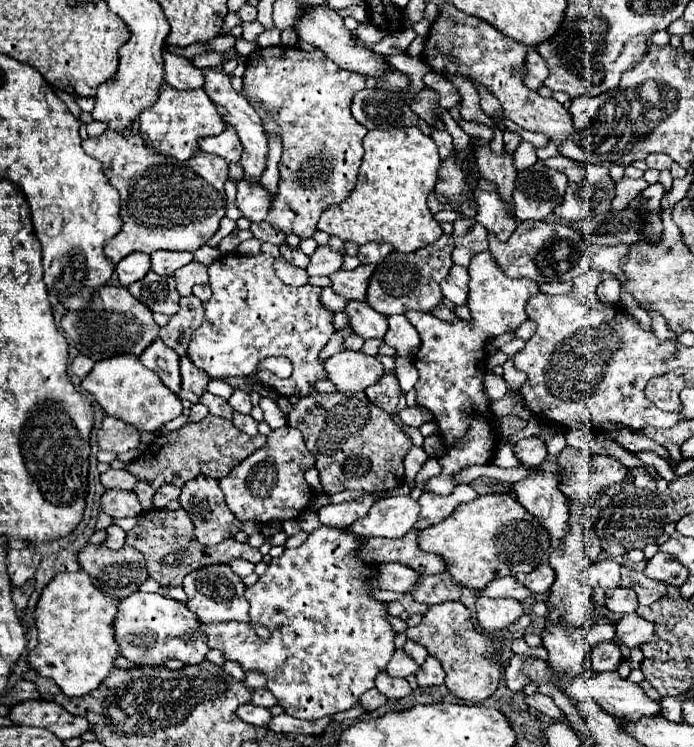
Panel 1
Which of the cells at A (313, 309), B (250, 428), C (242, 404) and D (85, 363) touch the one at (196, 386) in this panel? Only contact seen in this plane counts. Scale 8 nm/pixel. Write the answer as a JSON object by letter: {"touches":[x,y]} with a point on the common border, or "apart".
{"A":{"touches":[198,368]},"B":"apart","C":"apart","D":"apart"}

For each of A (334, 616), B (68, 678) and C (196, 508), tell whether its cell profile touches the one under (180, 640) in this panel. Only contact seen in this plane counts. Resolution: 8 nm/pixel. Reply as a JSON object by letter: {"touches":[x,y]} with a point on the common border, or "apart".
{"A":{"touches":[204,636]},"B":{"touches":[113,629]},"C":"apart"}

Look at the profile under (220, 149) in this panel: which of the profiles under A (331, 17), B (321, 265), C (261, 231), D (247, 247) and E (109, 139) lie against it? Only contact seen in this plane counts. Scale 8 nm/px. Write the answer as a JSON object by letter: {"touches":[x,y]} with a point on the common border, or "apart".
{"A":"apart","B":"apart","C":"apart","D":"apart","E":{"touches":[215,156]}}

